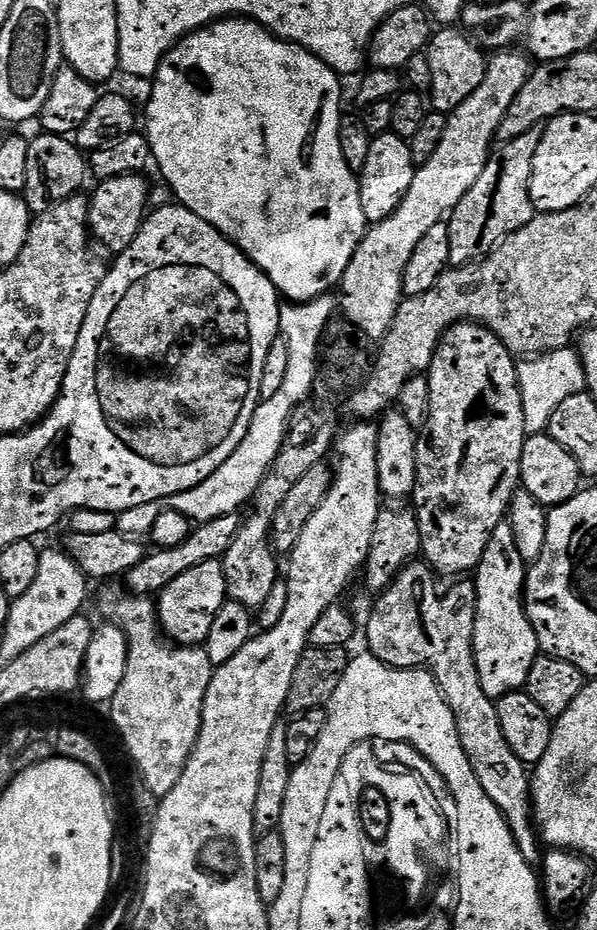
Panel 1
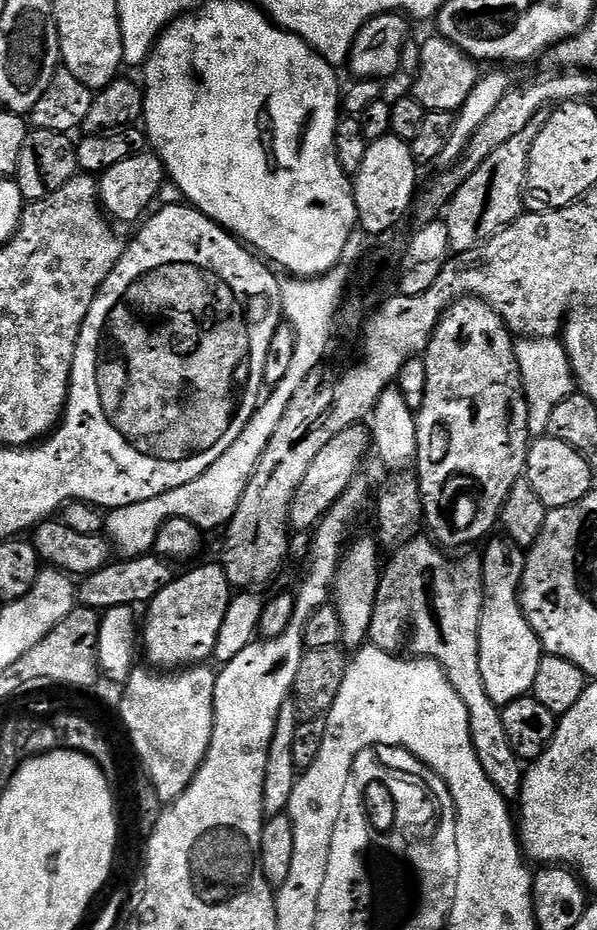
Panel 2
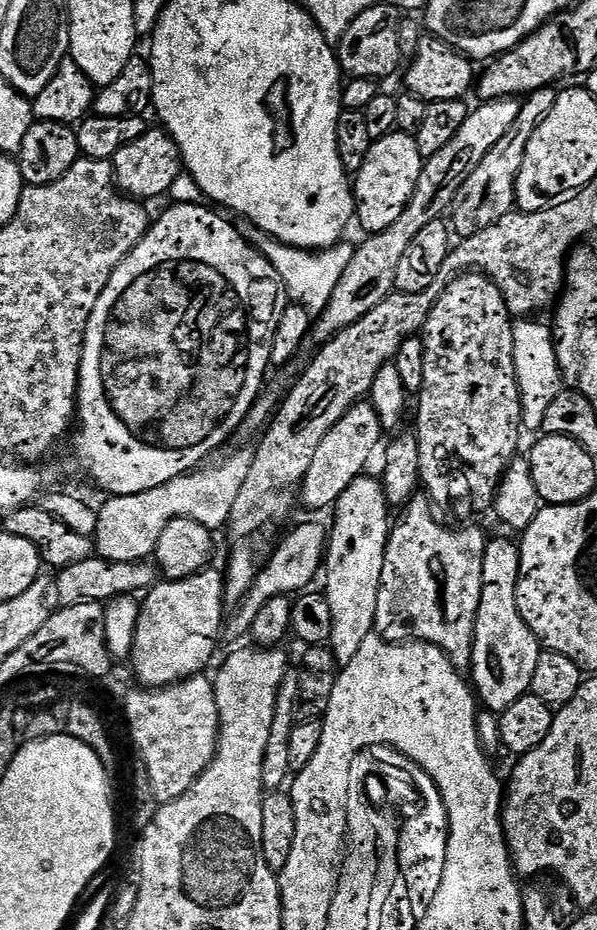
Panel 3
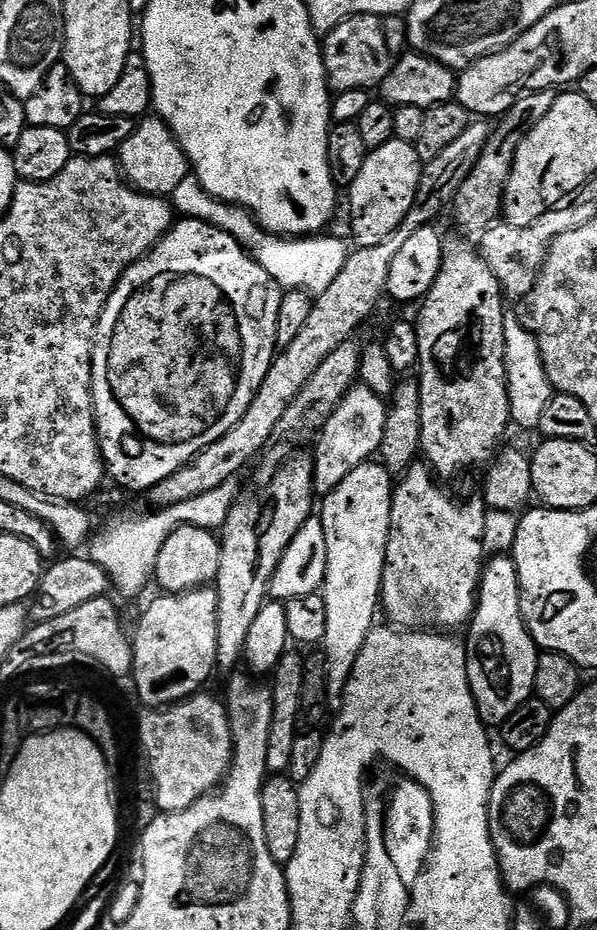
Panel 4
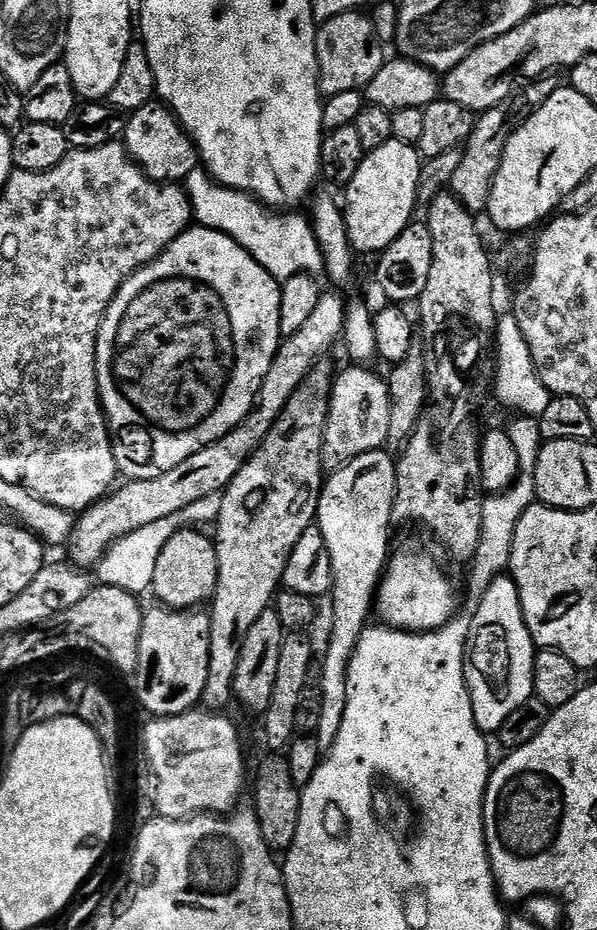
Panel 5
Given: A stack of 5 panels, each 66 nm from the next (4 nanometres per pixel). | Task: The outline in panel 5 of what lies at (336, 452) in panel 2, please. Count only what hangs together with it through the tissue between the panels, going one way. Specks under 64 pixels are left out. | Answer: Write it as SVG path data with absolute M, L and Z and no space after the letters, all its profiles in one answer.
M348 366L332 381L332 397L328 400L328 417L324 427L324 466L335 470L348 464L358 454L384 448L390 434L390 394L388 382L368 366Z

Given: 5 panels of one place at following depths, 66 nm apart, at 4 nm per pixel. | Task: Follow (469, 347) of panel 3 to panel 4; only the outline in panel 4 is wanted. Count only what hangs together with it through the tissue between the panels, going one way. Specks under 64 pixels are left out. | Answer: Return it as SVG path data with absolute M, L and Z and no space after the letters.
M449 239L444 245L444 257L438 270L438 278L419 305L420 317L414 320L420 355L418 365L422 402L420 446L423 459L437 477L456 476L463 468L483 469L492 464L494 453L505 443L504 435L508 432L508 426L513 423L506 372L504 300L506 301L506 296L498 278L479 251L473 245L471 248L464 240Z

